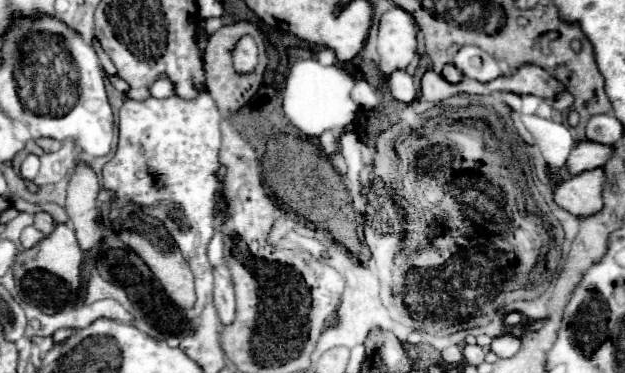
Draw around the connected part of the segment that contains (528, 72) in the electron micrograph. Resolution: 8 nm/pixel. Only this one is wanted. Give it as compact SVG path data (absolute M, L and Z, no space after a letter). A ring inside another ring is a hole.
M523 65L513 75L509 77L503 75L493 79L489 85L483 85L483 95L495 91L511 91L519 95L537 95L543 99L555 99L555 95L563 91L563 85L537 65Z

